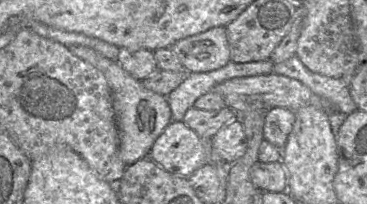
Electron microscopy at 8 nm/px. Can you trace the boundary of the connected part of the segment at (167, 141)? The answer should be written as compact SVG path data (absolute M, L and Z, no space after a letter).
M171 121L154 141L148 156L165 171L189 177L206 163L204 141L183 121Z

